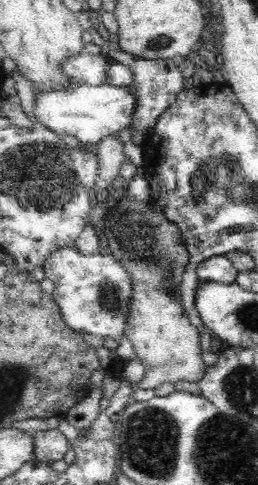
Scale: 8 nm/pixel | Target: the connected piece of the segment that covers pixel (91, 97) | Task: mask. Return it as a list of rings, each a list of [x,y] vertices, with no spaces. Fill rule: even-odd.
[[[75,84],[65,92],[47,92],[37,94],[33,104],[33,114],[38,126],[52,130],[56,137],[67,134],[75,136],[83,146],[95,146],[105,136],[119,134],[131,126],[134,110],[138,105],[138,94],[133,87],[101,86]]]

